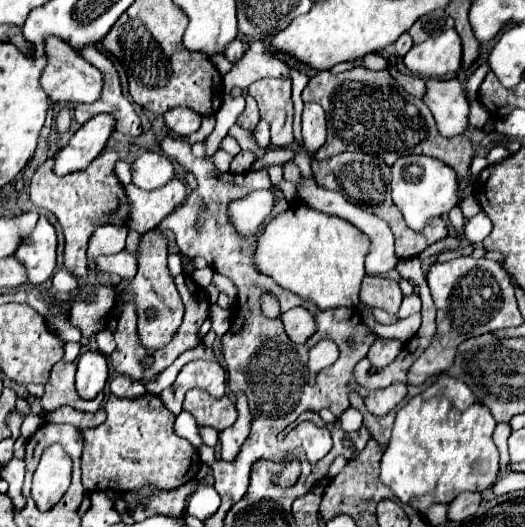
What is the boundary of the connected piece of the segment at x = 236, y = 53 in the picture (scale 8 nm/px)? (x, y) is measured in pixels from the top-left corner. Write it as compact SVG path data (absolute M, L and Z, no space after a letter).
M235 39L233 43L229 43L229 47L227 47L227 51L225 51L225 57L227 57L231 63L235 63L235 61L239 61L239 59L243 57L243 53L245 53L243 43L241 43L239 39Z

